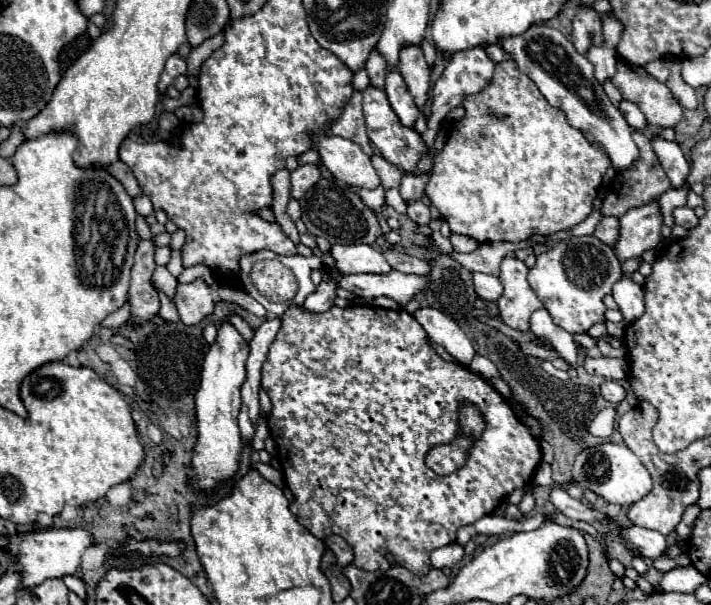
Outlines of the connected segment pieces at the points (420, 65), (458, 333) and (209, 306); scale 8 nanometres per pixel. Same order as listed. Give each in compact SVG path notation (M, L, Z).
M405 45L399 51L399 73L403 75L417 107L423 107L429 93L429 65L419 45Z
M421 307L413 313L413 317L421 323L421 327L427 331L427 335L439 343L449 355L453 355L461 365L469 367L475 349L467 335L461 331L461 327L443 311L433 309L433 307Z
M203 279L193 283L179 283L173 303L185 325L197 325L203 317L213 313L213 293Z

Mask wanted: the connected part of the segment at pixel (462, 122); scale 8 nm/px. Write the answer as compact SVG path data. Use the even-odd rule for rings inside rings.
M503 61L503 71L495 73L487 89L467 97L463 109L465 117L453 123L445 147L433 157L431 179L425 189L453 233L467 235L479 243L517 243L531 235L553 235L587 219L611 163L601 149L595 149L583 133L567 123L565 111L545 101L539 89L519 73L515 61Z

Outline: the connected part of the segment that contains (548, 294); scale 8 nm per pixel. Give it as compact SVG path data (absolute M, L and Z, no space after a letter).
M595 235L571 237L547 253L537 257L537 263L529 269L529 285L553 317L555 325L569 333L585 333L593 323L605 321L603 297L611 293L613 283L621 277L621 263L613 249L601 243Z

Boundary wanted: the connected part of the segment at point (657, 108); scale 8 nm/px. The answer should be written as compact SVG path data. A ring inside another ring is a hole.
M617 61L617 71L611 81L623 99L639 105L649 125L675 127L681 121L683 107L673 97L669 87L645 75L641 67Z

